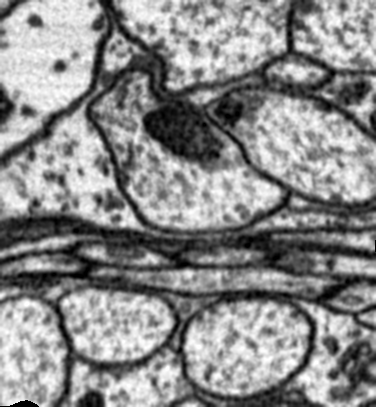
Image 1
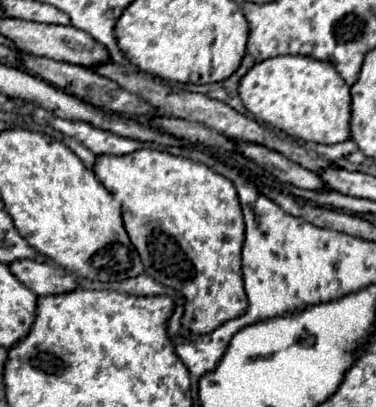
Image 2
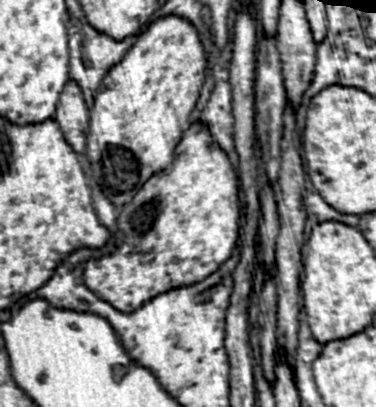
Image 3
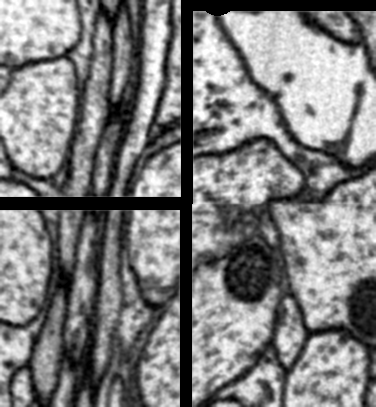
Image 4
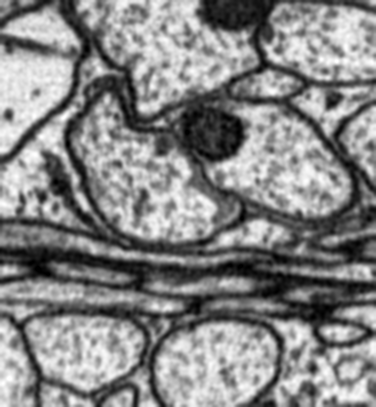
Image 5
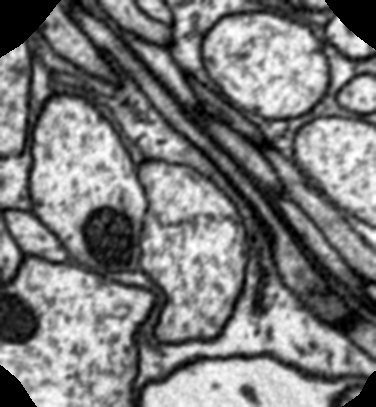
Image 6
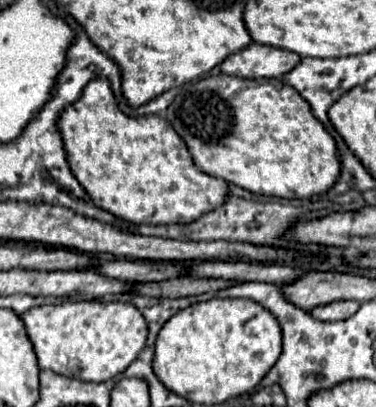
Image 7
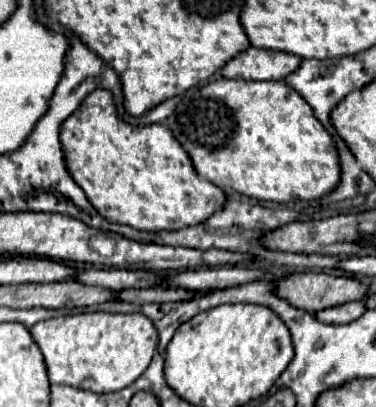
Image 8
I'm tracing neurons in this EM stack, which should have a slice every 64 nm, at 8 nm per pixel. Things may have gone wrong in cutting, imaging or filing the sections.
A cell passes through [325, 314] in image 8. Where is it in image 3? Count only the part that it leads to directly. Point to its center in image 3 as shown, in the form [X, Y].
[316, 14]

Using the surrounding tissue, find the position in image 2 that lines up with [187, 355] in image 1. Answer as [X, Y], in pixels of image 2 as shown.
[235, 43]

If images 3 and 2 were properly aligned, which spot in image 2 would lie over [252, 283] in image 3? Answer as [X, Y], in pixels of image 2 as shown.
[272, 181]

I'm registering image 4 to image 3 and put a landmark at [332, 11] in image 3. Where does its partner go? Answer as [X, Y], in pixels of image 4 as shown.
[1, 404]

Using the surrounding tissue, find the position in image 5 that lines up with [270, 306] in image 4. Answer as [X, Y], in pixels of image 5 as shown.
[248, 108]

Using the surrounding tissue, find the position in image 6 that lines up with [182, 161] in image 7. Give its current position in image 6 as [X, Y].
[161, 225]

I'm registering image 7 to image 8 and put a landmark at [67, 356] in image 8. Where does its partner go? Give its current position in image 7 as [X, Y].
[53, 345]

